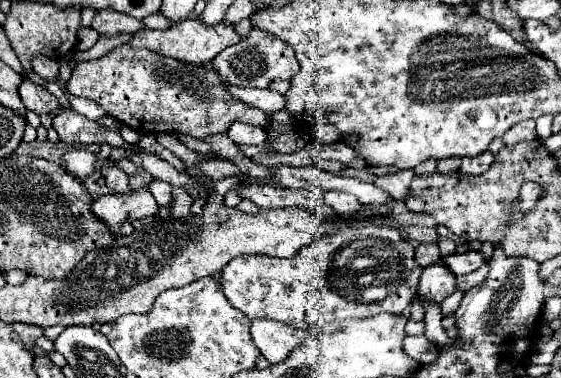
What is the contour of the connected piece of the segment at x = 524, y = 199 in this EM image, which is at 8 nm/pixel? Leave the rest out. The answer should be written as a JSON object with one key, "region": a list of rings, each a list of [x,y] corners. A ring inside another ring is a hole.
{"region":[[[524,183],[522,189],[520,189],[518,207],[520,209],[530,209],[538,201],[538,197],[540,197],[540,187],[536,183]]]}

